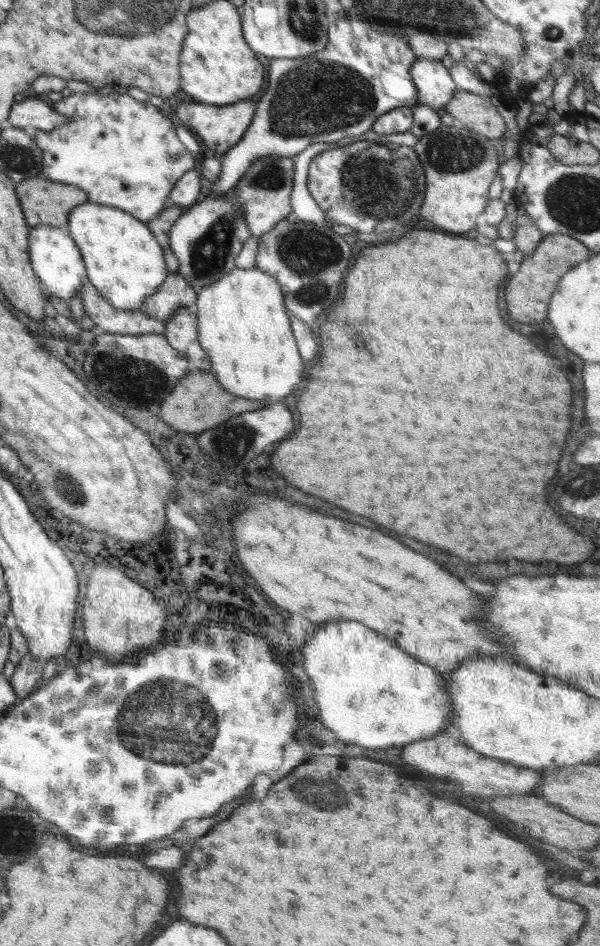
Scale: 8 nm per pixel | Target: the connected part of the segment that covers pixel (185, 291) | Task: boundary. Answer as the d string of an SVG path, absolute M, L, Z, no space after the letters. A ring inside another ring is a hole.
M174 272L167 276L153 295L148 296L144 307L139 310L166 322L178 309L194 304L196 296L197 292L186 283L184 277Z

